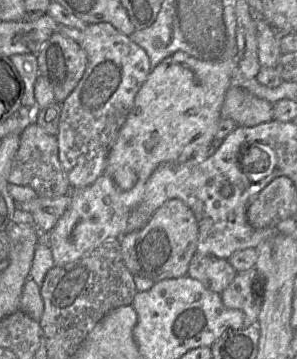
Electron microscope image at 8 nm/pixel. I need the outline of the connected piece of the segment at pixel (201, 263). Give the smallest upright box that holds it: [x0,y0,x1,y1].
[187,253,236,294]

